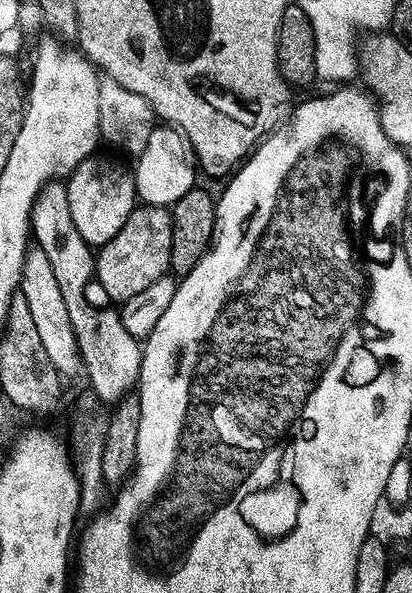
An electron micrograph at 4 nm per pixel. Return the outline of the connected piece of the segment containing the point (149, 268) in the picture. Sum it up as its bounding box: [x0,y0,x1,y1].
[96,206,173,301]

